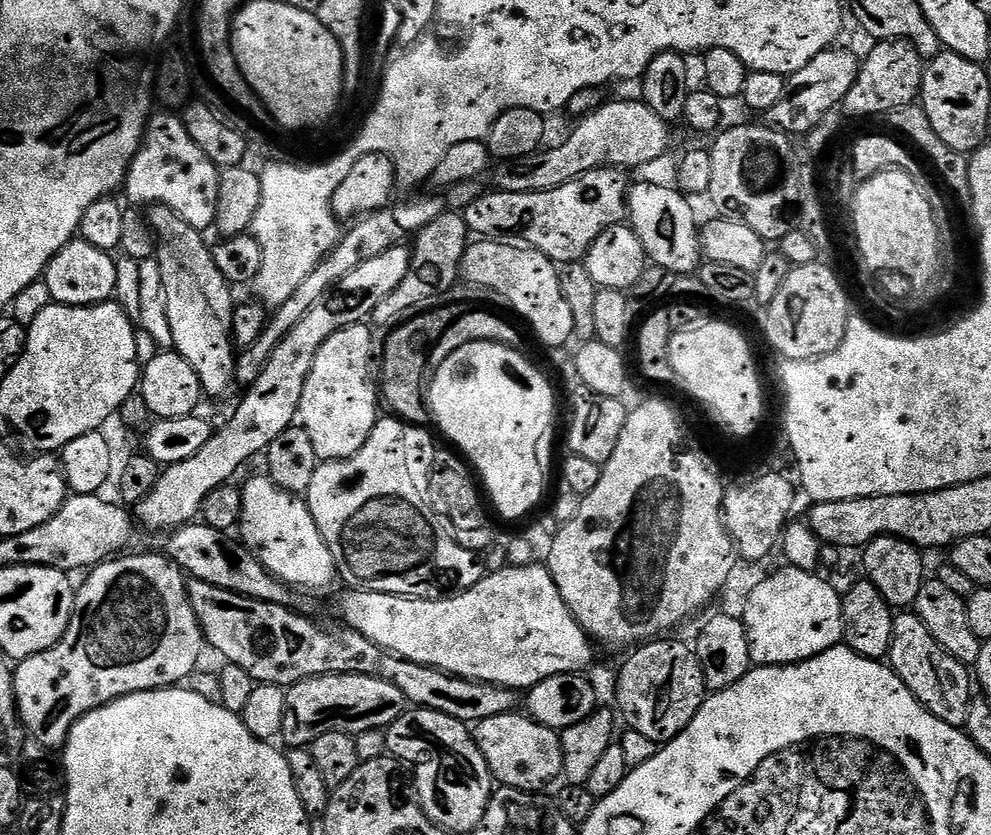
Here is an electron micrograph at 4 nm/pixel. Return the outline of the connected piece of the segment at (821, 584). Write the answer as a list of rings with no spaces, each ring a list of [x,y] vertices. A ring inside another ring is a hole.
[[[784,566],[781,572],[768,576],[748,596],[744,604],[742,619],[748,635],[750,658],[753,665],[800,664],[826,650],[837,647],[844,639],[842,622],[842,596],[832,584],[827,584],[816,572],[804,572],[801,568]]]

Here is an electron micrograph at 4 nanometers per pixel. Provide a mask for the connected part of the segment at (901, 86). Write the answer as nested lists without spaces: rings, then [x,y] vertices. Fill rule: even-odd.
[[[881,40],[871,46],[868,57],[863,57],[854,86],[850,86],[850,94],[842,103],[848,116],[883,117],[890,110],[898,110],[898,106],[917,103],[920,95],[926,64],[916,47],[908,40]]]

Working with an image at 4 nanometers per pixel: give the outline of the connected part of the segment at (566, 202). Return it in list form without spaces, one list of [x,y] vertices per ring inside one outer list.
[[[595,168],[583,172],[577,180],[545,192],[488,190],[470,202],[462,215],[468,224],[469,233],[477,237],[494,241],[515,238],[521,245],[535,248],[560,266],[583,261],[594,238],[598,238],[602,230],[610,230],[610,226],[625,223],[630,180],[624,176],[627,175],[619,168]]]

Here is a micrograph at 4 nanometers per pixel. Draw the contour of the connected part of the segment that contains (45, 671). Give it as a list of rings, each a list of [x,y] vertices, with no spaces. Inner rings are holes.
[[[144,552],[141,556],[128,556],[120,554],[115,558],[109,558],[102,564],[87,573],[84,585],[76,588],[76,605],[72,611],[72,617],[68,623],[68,629],[63,638],[50,650],[34,654],[30,658],[19,661],[14,668],[14,690],[16,691],[16,703],[18,705],[18,719],[21,725],[26,726],[31,739],[45,749],[63,749],[68,743],[70,730],[88,712],[100,708],[104,704],[114,702],[123,696],[129,696],[135,692],[149,692],[155,688],[171,688],[183,685],[184,679],[197,671],[200,655],[206,652],[204,631],[200,629],[200,623],[194,612],[194,606],[188,597],[188,580],[184,571],[178,567],[175,560],[169,560],[167,556],[156,552]]]

